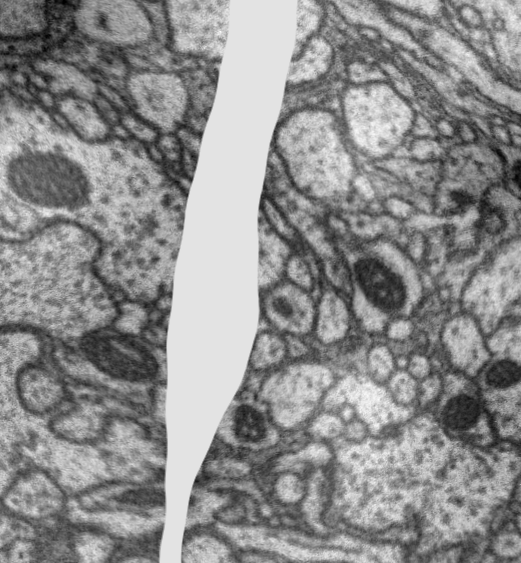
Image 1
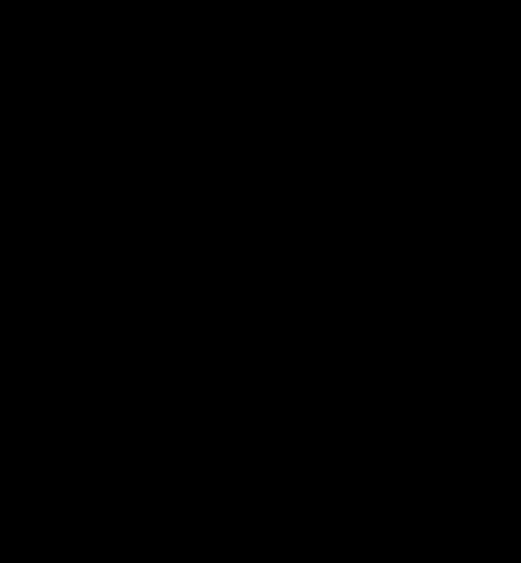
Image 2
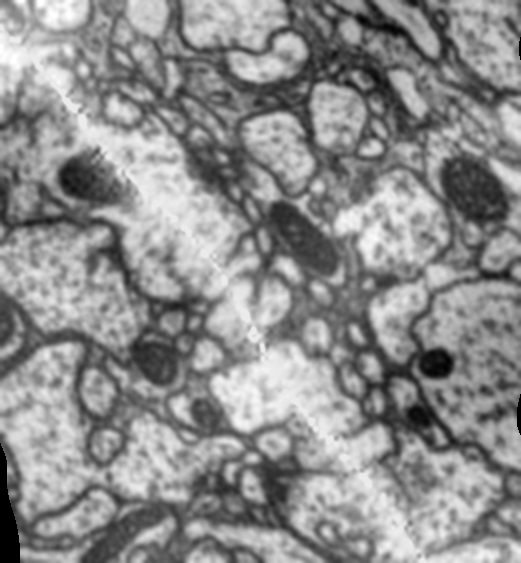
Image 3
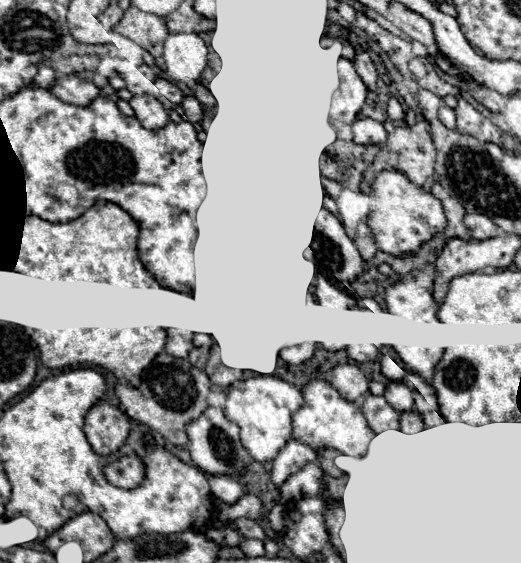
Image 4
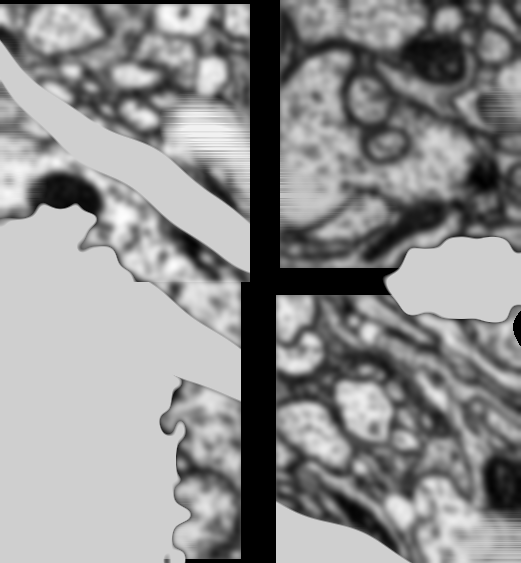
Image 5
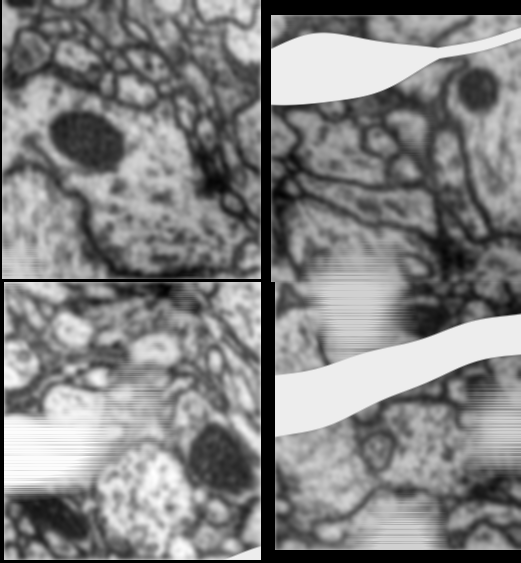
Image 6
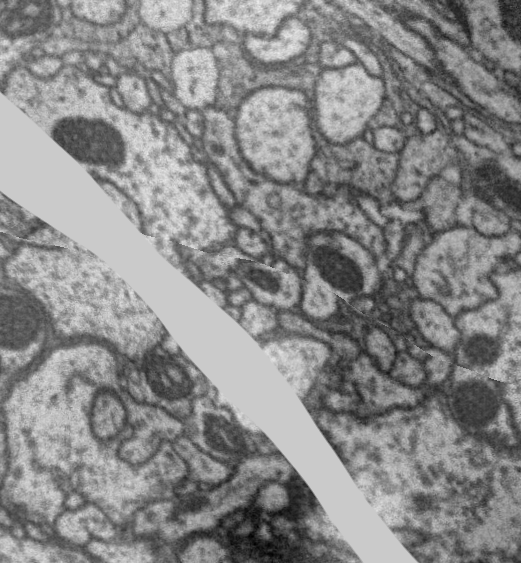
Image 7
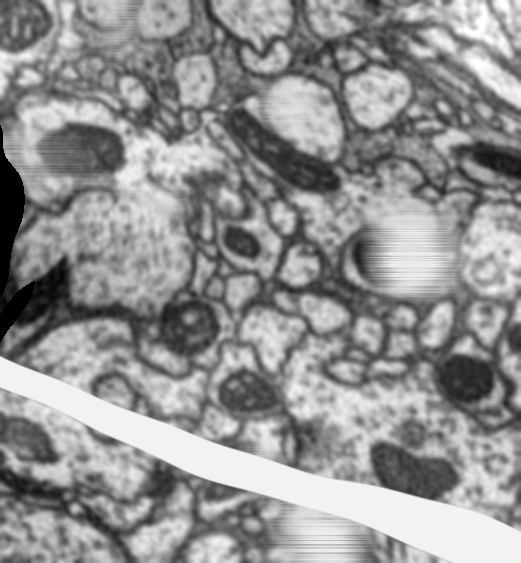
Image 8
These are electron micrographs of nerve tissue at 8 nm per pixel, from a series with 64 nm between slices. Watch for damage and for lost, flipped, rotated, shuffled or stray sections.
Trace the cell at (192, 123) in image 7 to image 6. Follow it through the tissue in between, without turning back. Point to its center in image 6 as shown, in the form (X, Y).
(207, 131)

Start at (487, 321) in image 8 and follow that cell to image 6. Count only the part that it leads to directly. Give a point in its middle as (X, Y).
(403, 30)

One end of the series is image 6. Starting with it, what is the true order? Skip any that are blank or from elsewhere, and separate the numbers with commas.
6, 3, 5, 4, 1, 7, 8

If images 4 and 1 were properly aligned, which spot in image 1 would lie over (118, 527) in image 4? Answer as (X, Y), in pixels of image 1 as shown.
(68, 479)

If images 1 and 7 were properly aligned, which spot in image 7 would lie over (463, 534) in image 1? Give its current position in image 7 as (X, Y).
(491, 546)

